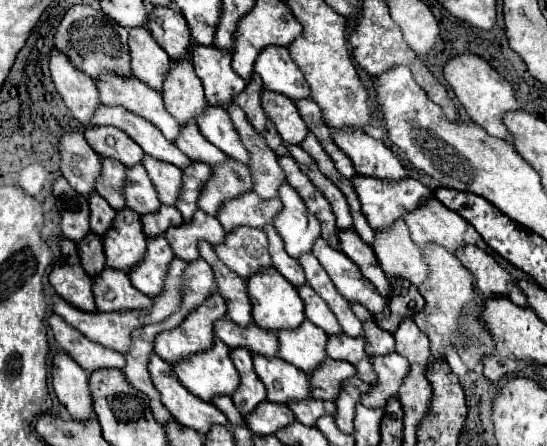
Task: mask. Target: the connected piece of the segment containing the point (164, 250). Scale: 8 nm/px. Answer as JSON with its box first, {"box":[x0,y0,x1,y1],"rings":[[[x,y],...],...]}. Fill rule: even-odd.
{"box":[128,236,174,298],"rings":[[[154,236],[154,240],[148,238],[146,260],[138,268],[134,268],[134,272],[128,272],[132,286],[142,294],[154,298],[162,290],[164,276],[172,258],[174,252],[164,236]]]}

